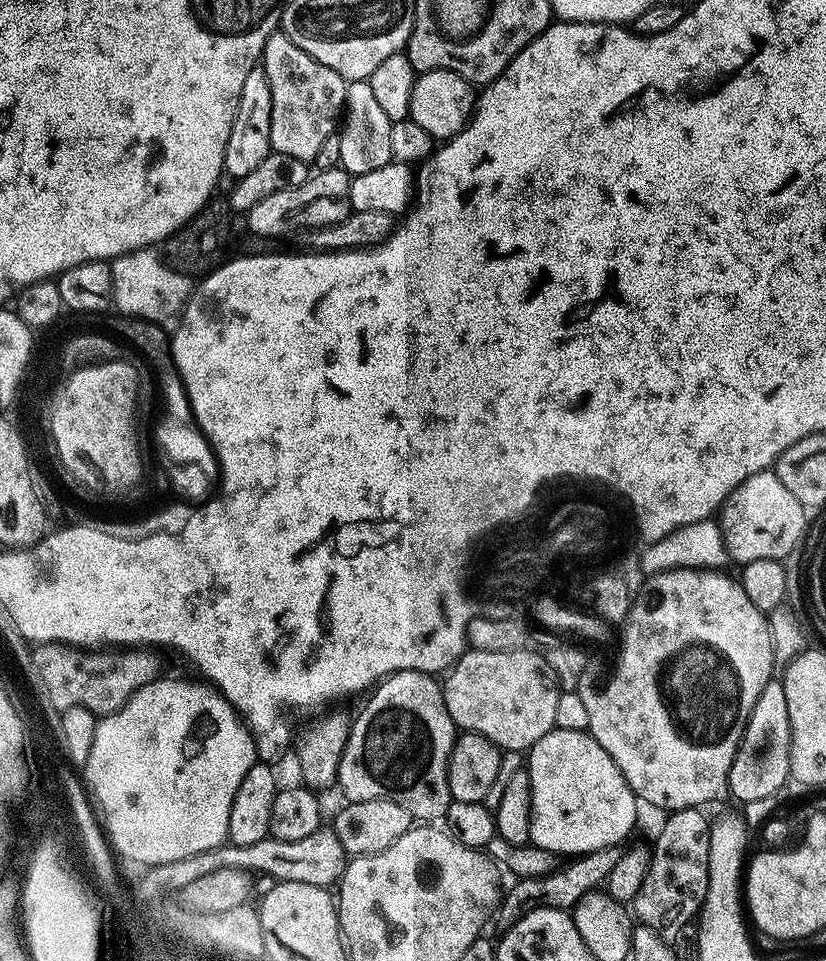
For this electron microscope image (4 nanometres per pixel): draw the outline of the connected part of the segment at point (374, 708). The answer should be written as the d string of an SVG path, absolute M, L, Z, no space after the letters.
M394 672L375 685L364 709L351 721L348 741L338 766L336 784L344 791L344 800L393 800L417 821L440 822L453 799L448 781L448 759L452 742L458 735L446 710L444 693L435 675L426 672Z

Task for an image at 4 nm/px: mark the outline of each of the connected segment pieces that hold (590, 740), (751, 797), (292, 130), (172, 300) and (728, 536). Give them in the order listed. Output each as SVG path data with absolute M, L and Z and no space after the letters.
M554 727L547 735L538 738L535 749L527 753L526 759L534 801L530 822L532 844L566 858L575 858L585 852L616 848L629 839L627 836L631 834L632 827L636 824L638 797L626 782L622 770L618 770L614 758L610 758L610 754L606 754L606 750L598 746L591 732Z
M773 678L758 694L754 710L744 727L734 762L730 766L727 791L744 804L756 804L768 800L784 783L790 780L790 709L786 706L786 690L783 679Z
M282 30L274 31L270 34L270 38L266 38L262 67L270 82L270 102L272 103L270 142L272 150L290 154L290 158L298 158L305 162L315 161L322 142L326 142L326 138L330 138L330 134L338 131L338 125L341 123L342 113L345 109L346 82L338 73L330 70L330 66L322 66L322 62L310 58L310 54L306 54L306 50L302 50L302 46L294 46L294 42L290 42L290 38Z
M139 248L136 252L117 256L111 261L111 265L114 278L112 302L115 311L120 311L121 317L165 322L164 320L170 319L171 316L179 317L185 304L192 298L193 277L183 276L165 263L159 251L152 248Z
M765 470L743 480L728 495L718 513L718 523L727 555L743 566L758 558L783 561L801 547L804 527L808 528L810 521L803 517L798 498L782 486L775 471Z

